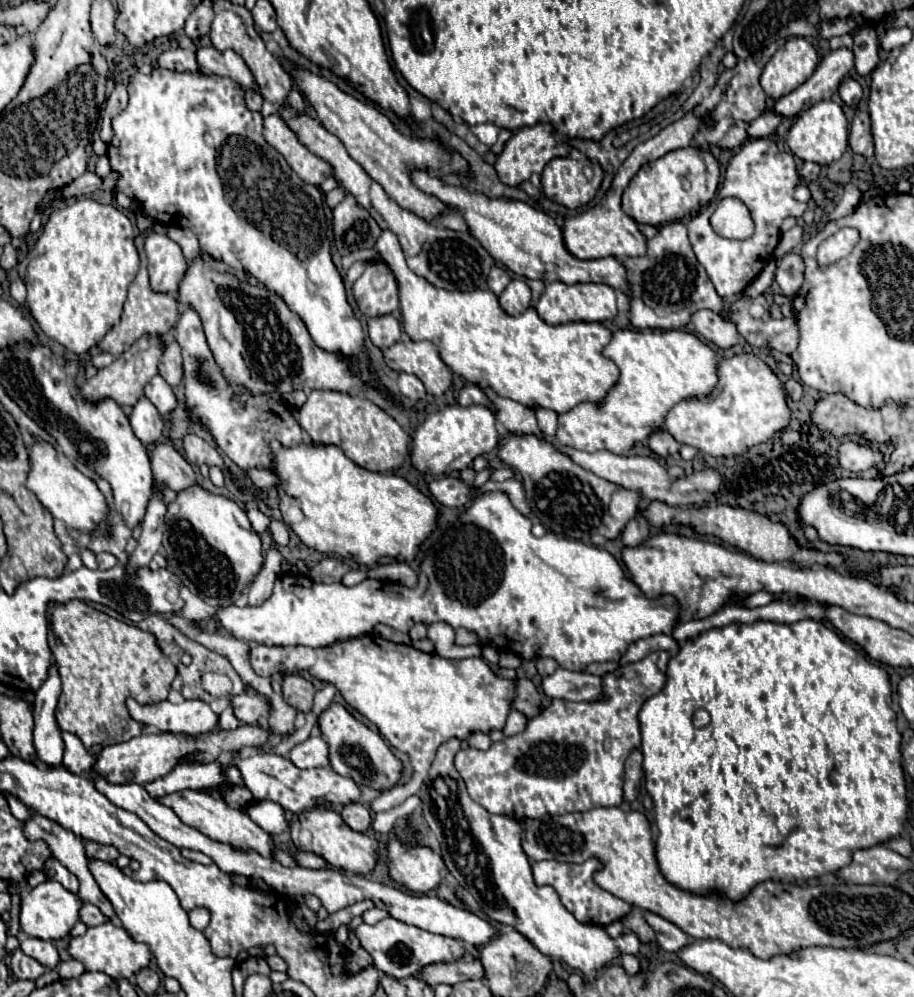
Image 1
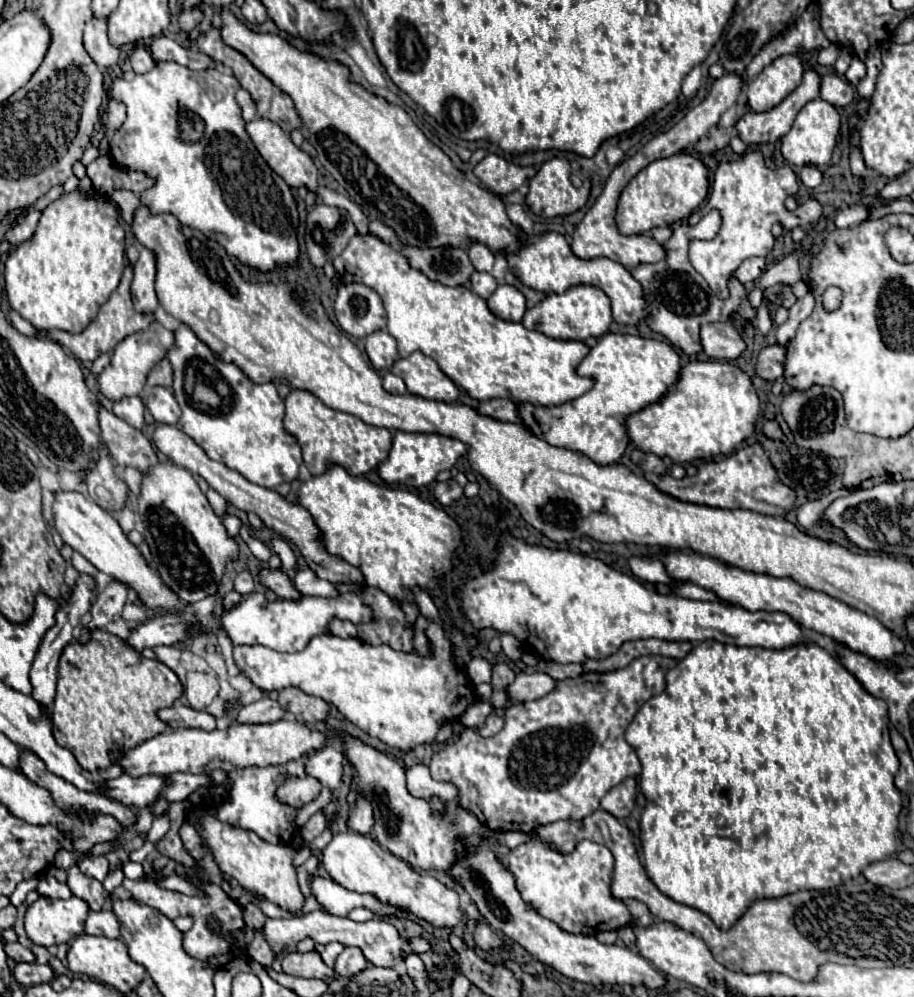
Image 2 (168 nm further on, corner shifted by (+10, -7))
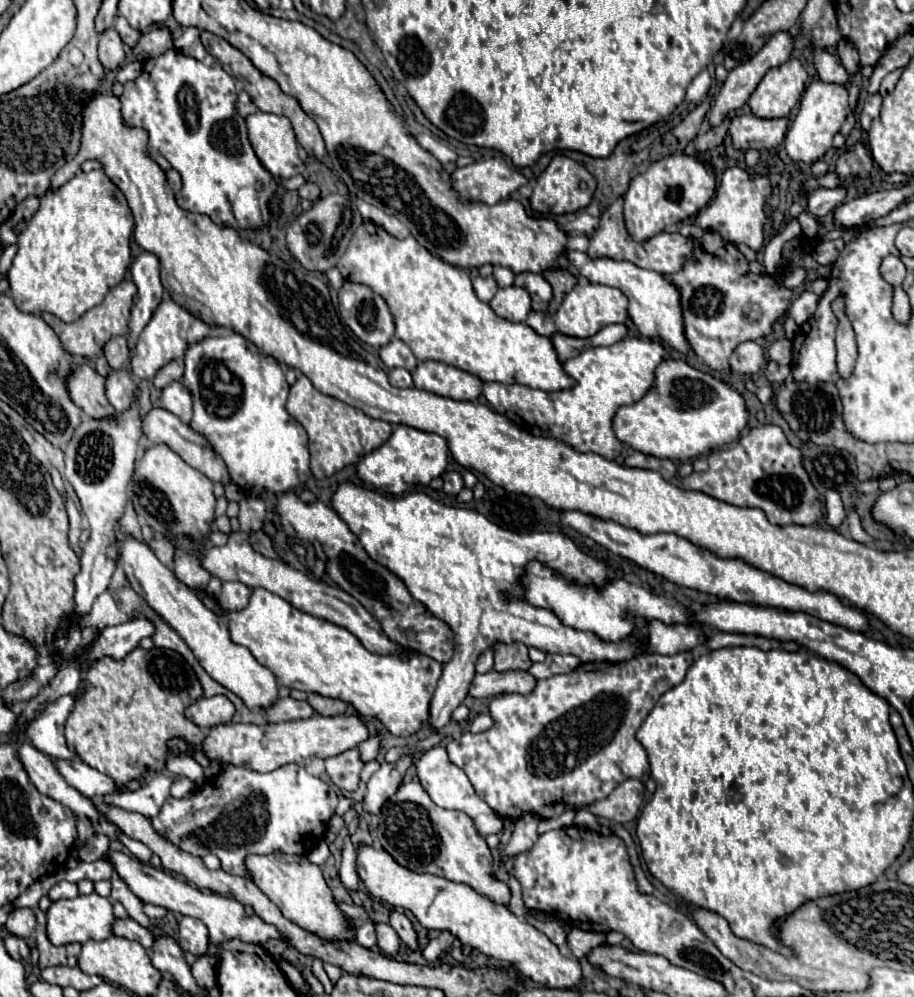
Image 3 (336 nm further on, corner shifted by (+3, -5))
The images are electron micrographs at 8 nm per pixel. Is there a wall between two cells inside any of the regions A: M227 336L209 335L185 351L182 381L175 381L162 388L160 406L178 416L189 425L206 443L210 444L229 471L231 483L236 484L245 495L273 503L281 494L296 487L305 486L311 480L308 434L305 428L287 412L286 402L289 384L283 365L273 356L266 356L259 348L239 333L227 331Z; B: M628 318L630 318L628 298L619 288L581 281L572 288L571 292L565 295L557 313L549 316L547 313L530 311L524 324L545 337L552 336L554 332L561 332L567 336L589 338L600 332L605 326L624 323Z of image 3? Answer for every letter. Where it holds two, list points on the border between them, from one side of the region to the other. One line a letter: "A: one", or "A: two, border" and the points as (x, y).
A: two, border (182, 381), (190, 391), (192, 400), (193, 413), (189, 424)
B: one

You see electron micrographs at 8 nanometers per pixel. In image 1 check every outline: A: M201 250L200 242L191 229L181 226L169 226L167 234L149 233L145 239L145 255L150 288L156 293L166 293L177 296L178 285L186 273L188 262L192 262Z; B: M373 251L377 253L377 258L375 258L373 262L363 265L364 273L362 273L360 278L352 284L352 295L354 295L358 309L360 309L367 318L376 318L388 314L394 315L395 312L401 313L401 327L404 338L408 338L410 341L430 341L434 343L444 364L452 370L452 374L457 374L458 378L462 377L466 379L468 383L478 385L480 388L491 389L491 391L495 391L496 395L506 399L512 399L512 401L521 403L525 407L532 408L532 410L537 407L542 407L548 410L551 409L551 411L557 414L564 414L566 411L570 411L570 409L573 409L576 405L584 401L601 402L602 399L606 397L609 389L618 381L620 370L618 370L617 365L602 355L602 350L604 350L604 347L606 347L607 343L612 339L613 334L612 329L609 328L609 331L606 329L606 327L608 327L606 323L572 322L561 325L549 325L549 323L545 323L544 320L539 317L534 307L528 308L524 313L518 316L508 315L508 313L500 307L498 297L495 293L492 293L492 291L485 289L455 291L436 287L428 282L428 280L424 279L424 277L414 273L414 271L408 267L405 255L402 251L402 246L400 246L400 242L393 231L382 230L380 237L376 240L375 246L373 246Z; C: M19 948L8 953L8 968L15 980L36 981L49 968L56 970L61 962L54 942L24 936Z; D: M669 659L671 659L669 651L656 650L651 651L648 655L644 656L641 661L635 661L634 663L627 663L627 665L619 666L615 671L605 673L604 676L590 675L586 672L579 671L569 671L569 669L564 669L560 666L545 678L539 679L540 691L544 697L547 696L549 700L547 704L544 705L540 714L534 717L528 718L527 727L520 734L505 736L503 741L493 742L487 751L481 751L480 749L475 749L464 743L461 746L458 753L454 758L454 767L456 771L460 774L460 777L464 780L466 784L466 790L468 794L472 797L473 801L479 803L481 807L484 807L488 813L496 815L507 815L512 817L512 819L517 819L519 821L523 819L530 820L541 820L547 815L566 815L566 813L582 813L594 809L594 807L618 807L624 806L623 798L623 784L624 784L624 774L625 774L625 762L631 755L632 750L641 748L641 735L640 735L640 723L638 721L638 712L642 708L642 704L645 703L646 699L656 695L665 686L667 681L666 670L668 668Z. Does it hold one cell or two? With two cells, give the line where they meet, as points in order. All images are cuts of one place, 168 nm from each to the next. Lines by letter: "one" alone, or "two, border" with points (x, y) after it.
A: two, border (166, 234), (179, 246), (187, 262)
B: two, border (374, 261), (383, 262), (393, 275), (397, 285), (399, 311)
C: two, border (19, 947), (24, 953), (38, 960), (46, 968)
D: two, border (601, 676), (602, 697), (599, 699), (588, 701), (552, 697), (549, 700)

